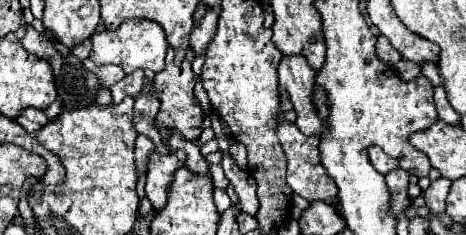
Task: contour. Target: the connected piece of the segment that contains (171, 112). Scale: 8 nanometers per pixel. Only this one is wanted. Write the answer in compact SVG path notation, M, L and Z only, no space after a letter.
M168 48L168 54L166 54L166 66L160 74L154 74L154 82L152 82L152 90L154 90L154 96L160 100L160 114L156 116L156 122L160 122L160 126L166 126L168 130L178 130L184 138L188 140L198 140L200 132L202 132L202 108L194 96L194 72L192 72L192 62L194 62L196 54L192 48L188 48L184 60L180 64L176 64L174 60L174 50Z

